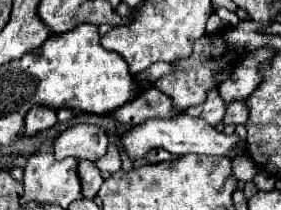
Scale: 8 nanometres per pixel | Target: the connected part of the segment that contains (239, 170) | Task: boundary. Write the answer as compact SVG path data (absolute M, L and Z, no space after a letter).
M239 156L237 160L233 160L233 174L237 180L249 182L257 174L257 164L253 164L253 160L249 160L249 156Z

